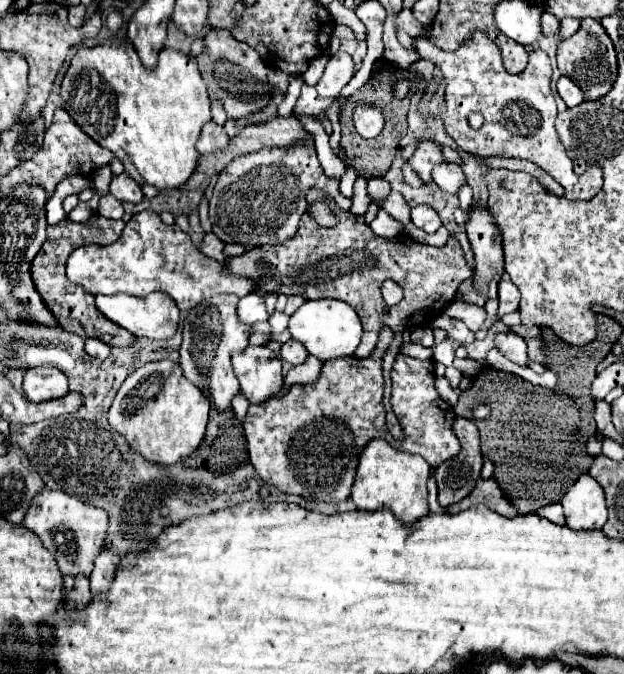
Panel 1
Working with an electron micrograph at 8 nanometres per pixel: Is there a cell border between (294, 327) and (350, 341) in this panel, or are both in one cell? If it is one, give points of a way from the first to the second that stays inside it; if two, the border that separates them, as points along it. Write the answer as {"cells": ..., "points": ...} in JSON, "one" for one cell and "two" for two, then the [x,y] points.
{"cells":"one","points":[[322,330]]}

